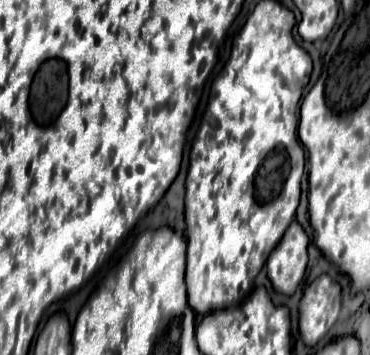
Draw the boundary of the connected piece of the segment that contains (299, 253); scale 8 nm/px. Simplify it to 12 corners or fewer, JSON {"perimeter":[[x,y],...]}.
{"perimeter":[[292,222],[266,270],[292,296],[308,266],[308,236]]}

